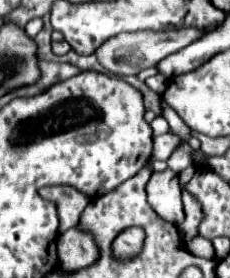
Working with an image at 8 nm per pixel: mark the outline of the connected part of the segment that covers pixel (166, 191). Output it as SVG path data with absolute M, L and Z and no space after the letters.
M155 171L147 183L147 195L149 205L155 209L157 215L161 215L165 221L171 221L175 225L183 223L183 205L181 205L181 187L179 177L171 171Z

